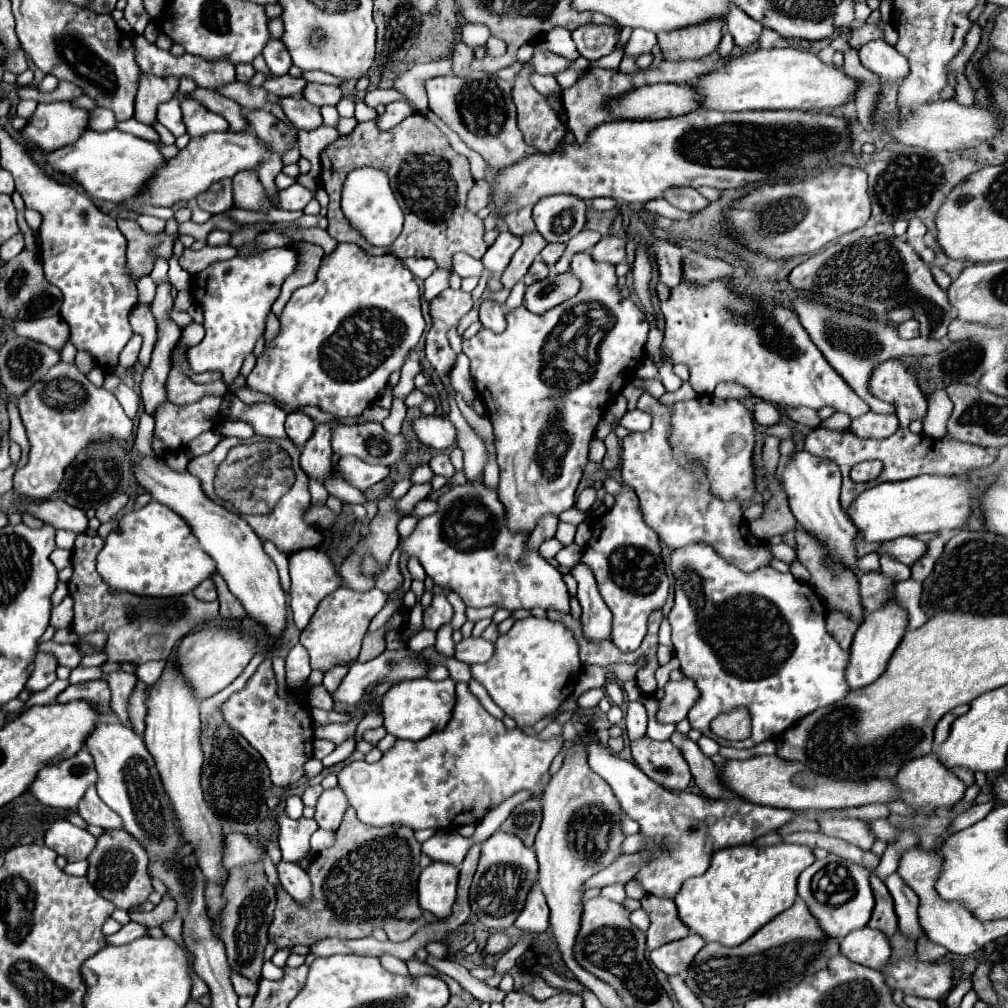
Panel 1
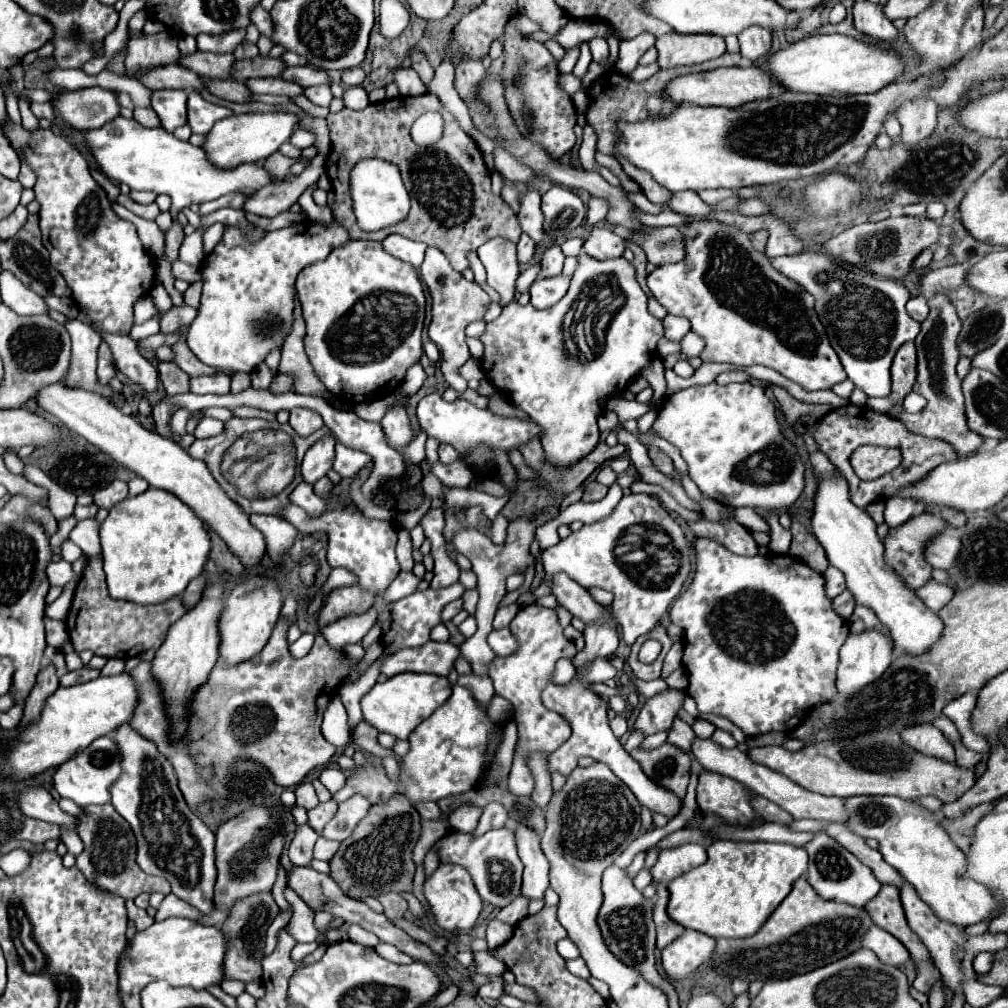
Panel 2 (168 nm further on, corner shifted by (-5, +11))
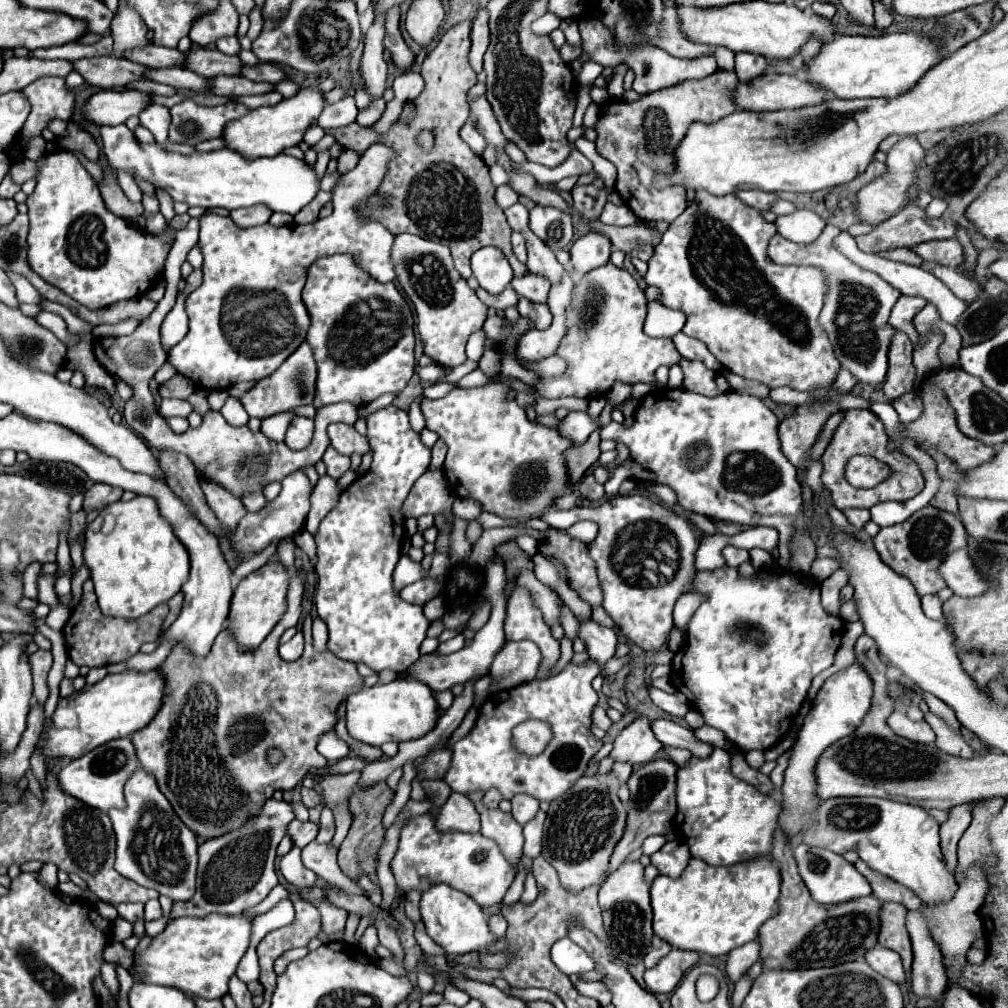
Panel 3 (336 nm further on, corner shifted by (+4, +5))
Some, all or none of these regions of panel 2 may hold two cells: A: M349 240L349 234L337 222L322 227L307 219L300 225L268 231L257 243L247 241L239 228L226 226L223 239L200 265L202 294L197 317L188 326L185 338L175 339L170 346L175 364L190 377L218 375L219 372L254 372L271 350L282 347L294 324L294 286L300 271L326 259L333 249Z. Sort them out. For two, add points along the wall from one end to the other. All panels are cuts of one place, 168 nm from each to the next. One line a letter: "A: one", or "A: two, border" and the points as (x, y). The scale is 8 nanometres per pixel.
A: two, border (183, 339), (187, 347), (200, 360), (219, 371)

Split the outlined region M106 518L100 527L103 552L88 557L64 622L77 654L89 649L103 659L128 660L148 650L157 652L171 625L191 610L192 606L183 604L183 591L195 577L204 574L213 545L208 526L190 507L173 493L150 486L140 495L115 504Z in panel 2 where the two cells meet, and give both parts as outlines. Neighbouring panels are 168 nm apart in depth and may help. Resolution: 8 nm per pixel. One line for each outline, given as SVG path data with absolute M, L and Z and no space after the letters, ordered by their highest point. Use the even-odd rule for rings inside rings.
M150 487L140 495L123 499L111 507L100 527L100 546L106 585L112 599L125 600L139 605L162 604L182 596L187 585L204 574L213 548L209 528L190 507L169 491Z
M102 554L88 557L86 567L78 578L73 601L65 625L74 652L85 649L103 659L132 659L148 650L157 652L173 623L179 621L192 606L184 605L182 596L176 596L162 604L139 605L133 602L112 599L109 596L104 573Z

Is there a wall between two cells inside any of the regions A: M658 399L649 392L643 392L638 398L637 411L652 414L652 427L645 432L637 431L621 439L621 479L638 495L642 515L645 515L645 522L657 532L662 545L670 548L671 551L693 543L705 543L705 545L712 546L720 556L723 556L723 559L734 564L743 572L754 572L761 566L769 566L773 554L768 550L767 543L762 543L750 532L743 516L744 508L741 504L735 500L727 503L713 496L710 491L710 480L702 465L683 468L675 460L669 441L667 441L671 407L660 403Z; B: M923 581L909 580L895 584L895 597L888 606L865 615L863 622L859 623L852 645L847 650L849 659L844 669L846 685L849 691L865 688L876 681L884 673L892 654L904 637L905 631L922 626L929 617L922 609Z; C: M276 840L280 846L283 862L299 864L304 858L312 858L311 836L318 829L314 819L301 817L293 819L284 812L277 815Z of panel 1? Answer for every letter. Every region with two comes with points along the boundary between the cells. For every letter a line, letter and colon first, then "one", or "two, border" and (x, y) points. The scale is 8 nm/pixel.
A: one
B: two, border (894, 598), (896, 603), (906, 612), (906, 627), (908, 629)
C: one

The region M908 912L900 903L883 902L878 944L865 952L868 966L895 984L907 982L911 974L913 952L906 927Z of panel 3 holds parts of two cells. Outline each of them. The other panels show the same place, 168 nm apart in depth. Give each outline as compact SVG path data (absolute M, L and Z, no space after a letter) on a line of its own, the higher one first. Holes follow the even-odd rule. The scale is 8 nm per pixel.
M883 902L879 919L878 944L890 949L902 959L905 973L911 974L913 952L911 939L906 927L906 918L909 909L900 903Z
M877 944L865 952L865 958L868 966L885 979L895 984L907 982L909 975L905 973L902 959L897 953Z

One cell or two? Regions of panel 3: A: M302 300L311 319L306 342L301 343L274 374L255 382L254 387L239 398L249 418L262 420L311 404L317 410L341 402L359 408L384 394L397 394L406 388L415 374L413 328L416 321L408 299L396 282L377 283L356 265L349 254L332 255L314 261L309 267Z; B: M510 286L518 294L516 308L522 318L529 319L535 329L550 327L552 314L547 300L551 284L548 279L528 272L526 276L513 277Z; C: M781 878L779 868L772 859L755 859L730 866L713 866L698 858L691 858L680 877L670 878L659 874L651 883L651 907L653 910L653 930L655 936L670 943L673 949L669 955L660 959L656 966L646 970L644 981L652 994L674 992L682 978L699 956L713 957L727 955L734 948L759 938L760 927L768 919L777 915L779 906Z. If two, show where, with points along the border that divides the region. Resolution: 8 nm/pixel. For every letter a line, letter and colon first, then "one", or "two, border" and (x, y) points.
A: two, border (306, 341), (312, 351), (316, 366), (313, 403)
B: two, border (519, 298), (523, 296), (532, 302), (544, 302), (546, 304)
C: two, border (673, 948), (689, 949), (700, 954)

